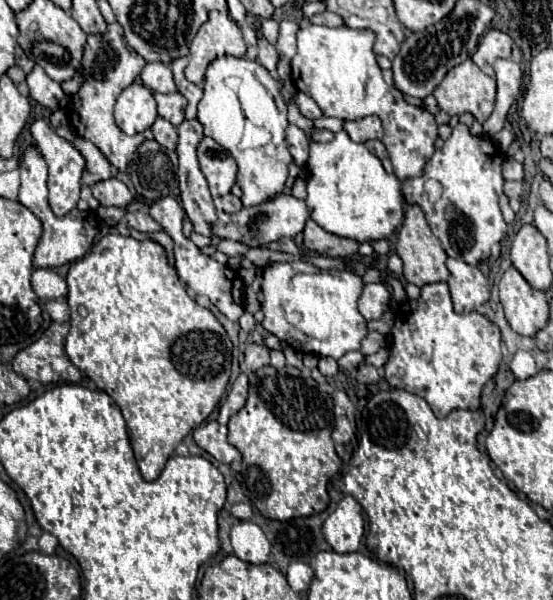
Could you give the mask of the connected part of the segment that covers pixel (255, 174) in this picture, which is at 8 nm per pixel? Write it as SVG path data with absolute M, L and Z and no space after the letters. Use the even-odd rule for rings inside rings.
M235 56L215 58L205 74L205 96L199 102L197 118L205 128L205 136L211 136L237 160L237 184L243 190L241 202L245 206L257 206L273 198L275 194L281 194L287 180L287 166L293 160L285 142L285 130L289 124L287 108L279 94L279 84L261 64L249 58ZM241 82L245 86L245 98L261 98L261 108L251 114L241 110L241 100L237 96ZM241 144L249 146L243 148Z

